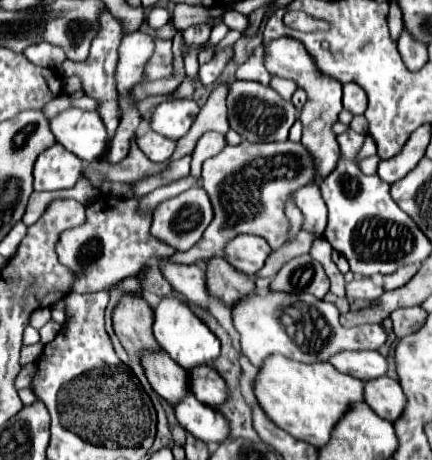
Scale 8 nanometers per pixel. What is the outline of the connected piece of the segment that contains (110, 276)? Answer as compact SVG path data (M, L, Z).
M100 194L86 208L86 222L82 226L66 230L60 236L56 254L60 262L76 276L72 290L78 290L78 294L106 290L128 276L136 276L144 266L150 264L150 260L162 262L174 254L168 244L158 242L154 236L150 236L152 216L140 216L136 208L136 198L126 200L114 198L112 194Z

